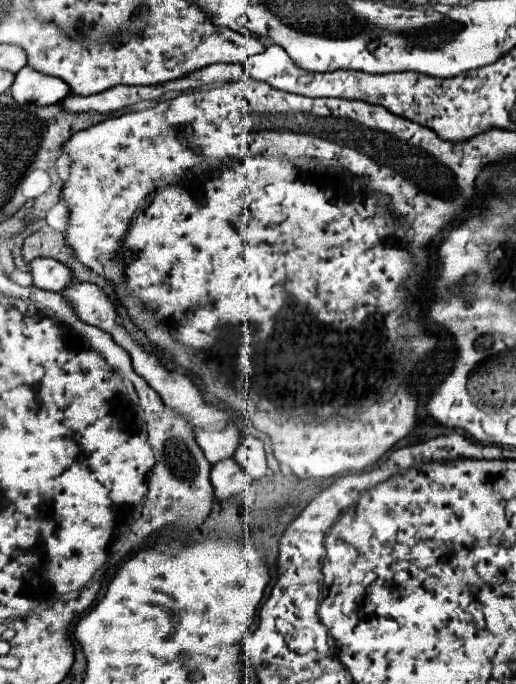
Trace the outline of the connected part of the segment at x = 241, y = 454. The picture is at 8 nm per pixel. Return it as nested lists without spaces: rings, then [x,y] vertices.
[[[244,436],[240,448],[236,450],[236,460],[252,478],[260,478],[266,474],[266,452],[258,438]]]

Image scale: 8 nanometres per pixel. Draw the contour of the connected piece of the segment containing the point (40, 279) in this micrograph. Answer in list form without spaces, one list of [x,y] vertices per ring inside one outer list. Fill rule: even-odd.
[[[36,258],[28,264],[34,286],[48,292],[62,292],[72,282],[72,270],[54,258]]]

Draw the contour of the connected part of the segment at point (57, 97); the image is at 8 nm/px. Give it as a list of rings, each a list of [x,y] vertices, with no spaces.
[[[24,66],[16,74],[10,94],[18,104],[34,102],[40,106],[50,106],[62,102],[70,94],[70,88],[64,84],[64,80],[56,80],[56,76],[48,76]]]

